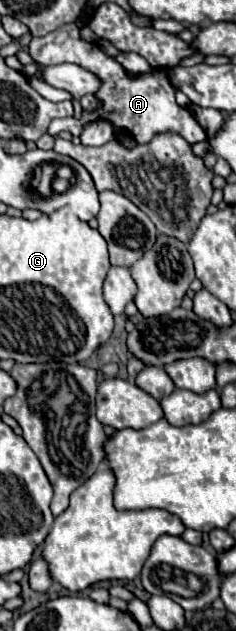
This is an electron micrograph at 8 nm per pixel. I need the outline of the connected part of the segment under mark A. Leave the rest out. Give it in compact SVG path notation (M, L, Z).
M65 24L57 30L53 30L53 34L47 34L43 38L33 38L29 44L29 54L33 56L33 60L39 66L51 66L51 64L63 64L63 62L79 64L87 72L95 74L101 82L99 90L95 92L95 96L99 100L99 108L91 110L91 112L83 112L81 118L71 116L71 118L53 120L49 126L51 136L59 136L61 132L69 132L71 136L81 136L85 124L95 122L95 120L109 120L115 128L129 132L137 144L149 144L155 134L163 134L163 132L179 134L191 146L207 140L207 134L199 126L195 116L187 108L181 108L175 102L177 90L169 80L167 68L159 68L159 70L151 70L151 72L133 76L115 58L107 56L97 44L81 40L77 24Z

